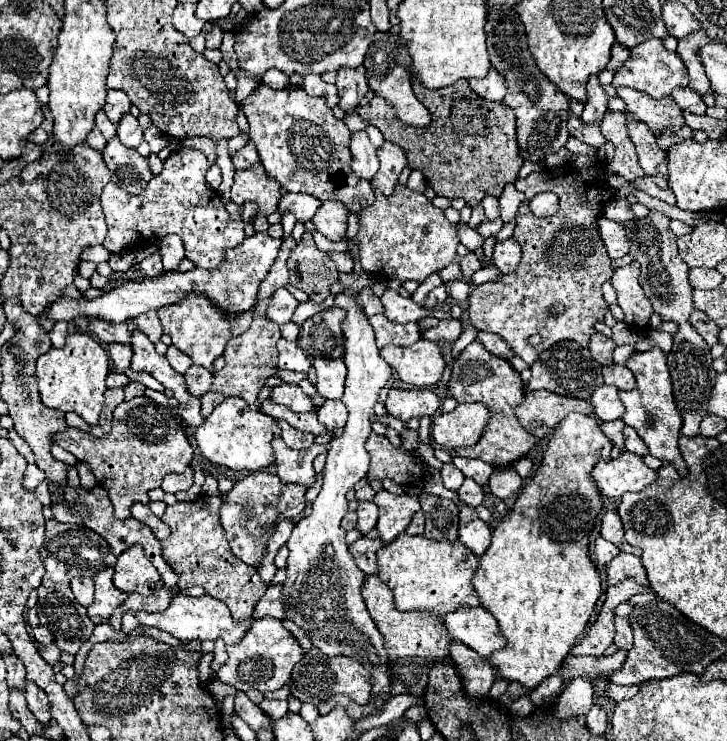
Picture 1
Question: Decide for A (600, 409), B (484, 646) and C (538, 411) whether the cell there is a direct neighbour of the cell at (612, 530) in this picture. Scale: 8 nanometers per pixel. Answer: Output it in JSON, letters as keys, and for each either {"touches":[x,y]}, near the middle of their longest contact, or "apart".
{"A":"apart","B":"apart","C":"apart"}

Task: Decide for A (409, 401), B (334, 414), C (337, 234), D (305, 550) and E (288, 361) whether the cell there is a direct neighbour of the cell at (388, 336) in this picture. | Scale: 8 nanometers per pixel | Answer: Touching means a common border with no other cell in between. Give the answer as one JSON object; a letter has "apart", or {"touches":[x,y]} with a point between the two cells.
{"A":"apart","B":"apart","C":"apart","D":{"touches":[373,332]},"E":"apart"}

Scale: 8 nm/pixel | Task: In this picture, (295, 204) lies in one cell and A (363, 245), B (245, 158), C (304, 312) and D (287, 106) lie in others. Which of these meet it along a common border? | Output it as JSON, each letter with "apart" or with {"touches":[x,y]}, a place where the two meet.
{"A":"apart","B":"apart","C":"apart","D":{"touches":[306,193]}}

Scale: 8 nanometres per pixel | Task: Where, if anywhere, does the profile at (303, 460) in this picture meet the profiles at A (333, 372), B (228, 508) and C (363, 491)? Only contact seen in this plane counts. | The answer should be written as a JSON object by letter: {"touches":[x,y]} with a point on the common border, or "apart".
{"A":"apart","B":{"touches":[289,483]},"C":"apart"}

